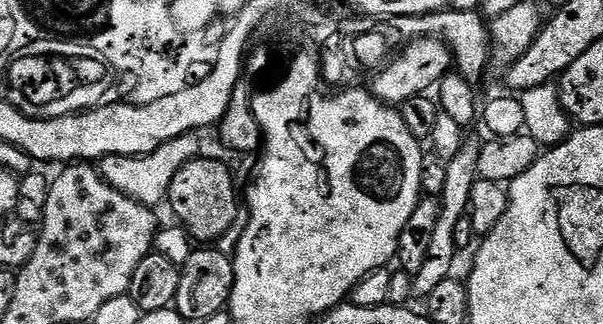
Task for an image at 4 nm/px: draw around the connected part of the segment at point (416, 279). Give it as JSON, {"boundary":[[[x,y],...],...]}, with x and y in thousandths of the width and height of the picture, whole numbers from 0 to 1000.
{"boundary":[[[776,432],[758,469],[750,497],[740,500],[741,537],[738,540],[738,577],[728,636],[728,673],[725,704],[718,713],[718,738],[711,759],[711,778],[705,784],[705,824],[685,849],[685,904],[690,920],[706,923],[711,898],[721,895],[741,855],[750,852],[755,818],[755,716],[758,688],[765,688],[776,667],[781,639],[781,593],[788,562],[796,556],[794,540],[794,463],[796,438]]]}

